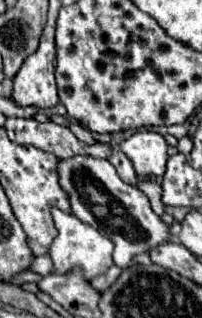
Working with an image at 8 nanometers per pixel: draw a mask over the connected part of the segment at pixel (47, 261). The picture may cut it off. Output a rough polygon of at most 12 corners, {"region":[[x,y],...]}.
{"region":[[50,254],[38,256],[30,270],[50,274],[54,270]]}

